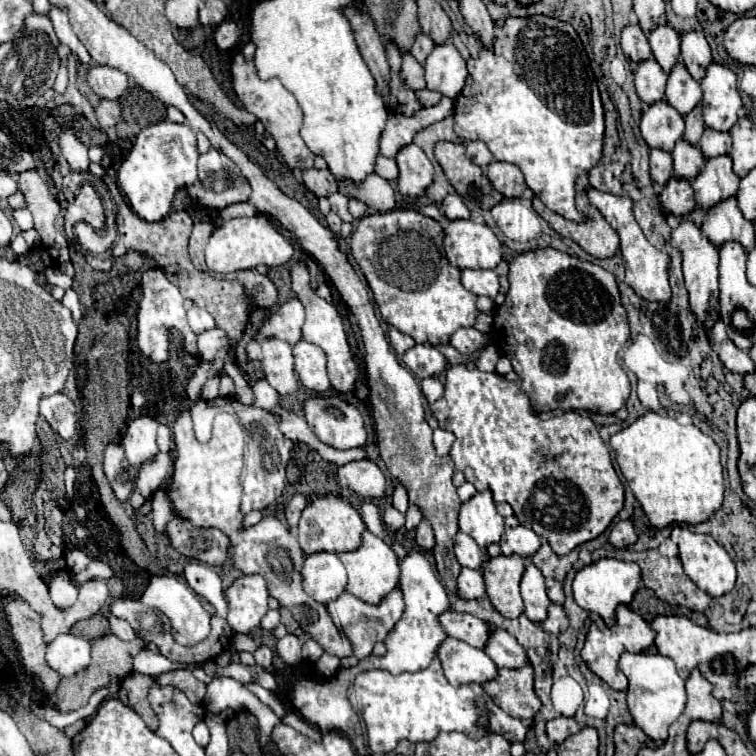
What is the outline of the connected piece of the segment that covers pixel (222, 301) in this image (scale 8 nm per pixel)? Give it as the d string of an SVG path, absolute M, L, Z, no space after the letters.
M103 177L107 189L111 191L115 203L117 203L117 229L119 229L119 243L125 247L125 251L137 251L137 253L149 253L157 265L163 269L163 273L167 275L167 279L179 287L181 295L197 301L201 307L205 307L217 321L217 327L225 329L233 339L239 339L243 335L245 323L245 309L247 305L241 299L243 293L243 285L239 281L227 281L227 279L217 279L205 271L199 271L187 253L187 241L191 235L191 227L193 227L193 219L189 217L187 211L175 211L169 217L157 221L157 223L147 223L145 219L139 219L125 203L125 197L121 193L121 189L117 187L117 183L111 177Z

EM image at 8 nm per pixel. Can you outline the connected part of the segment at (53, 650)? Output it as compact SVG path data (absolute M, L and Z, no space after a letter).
M73 633L59 635L47 645L47 663L61 677L71 677L91 661L91 641Z

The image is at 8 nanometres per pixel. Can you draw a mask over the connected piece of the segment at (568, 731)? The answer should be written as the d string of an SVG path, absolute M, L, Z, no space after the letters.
M557 717L553 721L547 721L547 735L549 735L551 743L555 743L555 745L563 743L569 735L575 735L579 731L581 731L581 727L577 725L577 721L569 719L569 717Z

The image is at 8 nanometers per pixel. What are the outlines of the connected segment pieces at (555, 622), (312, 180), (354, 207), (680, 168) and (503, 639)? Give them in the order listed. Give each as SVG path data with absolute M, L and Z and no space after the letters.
M553 603L553 605L549 607L549 617L541 623L541 627L543 627L543 631L547 631L547 633L555 633L555 635L557 635L557 633L565 633L567 627L569 627L569 617L567 617L565 607Z
M307 169L303 171L303 185L307 187L307 191L311 191L315 197L327 197L337 189L337 181L331 175L329 169L317 171L317 169Z
M349 197L349 213L355 217L355 219L361 219L365 213L367 213L367 203L355 199L355 197Z
M685 139L675 143L671 157L673 157L673 165L675 165L675 175L681 179L687 179L687 181L693 181L695 175L699 175L699 171L705 167L705 157L699 151L699 147L691 145Z
M493 627L493 635L487 641L485 653L493 659L493 663L497 667L505 667L505 669L519 669L527 665L527 653L523 651L523 647L519 647L517 639L513 635L509 635L503 629L495 629Z

